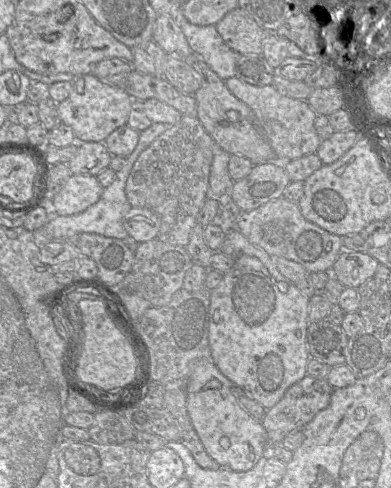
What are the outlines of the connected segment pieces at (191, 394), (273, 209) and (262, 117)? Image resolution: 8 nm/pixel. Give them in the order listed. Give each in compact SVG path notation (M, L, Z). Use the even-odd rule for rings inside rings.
M212 359L198 360L187 379L186 407L190 421L206 451L221 468L235 472L248 471L267 454L267 433L261 421L256 420L236 400L232 392L234 385L215 366Z
M284 197L272 199L255 209L243 211L235 227L252 244L263 249L271 257L295 261L310 273L331 269L343 250L341 236L308 221L302 215L298 204Z
M236 77L224 82L228 90L252 110L256 126L266 137L279 162L288 162L317 152L322 141L314 127L318 114L307 100L282 95L272 85L255 86Z

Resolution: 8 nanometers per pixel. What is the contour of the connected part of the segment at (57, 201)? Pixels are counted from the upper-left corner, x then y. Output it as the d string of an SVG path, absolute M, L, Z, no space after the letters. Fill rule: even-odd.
M71 175L51 201L51 215L79 214L95 204L103 193L103 186L94 175Z

